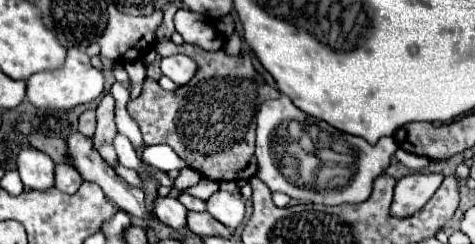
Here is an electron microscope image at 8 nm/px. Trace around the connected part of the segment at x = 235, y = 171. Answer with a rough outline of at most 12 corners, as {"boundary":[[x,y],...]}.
{"boundary":[[160,42],[196,60],[128,100],[144,142],[204,178],[248,180],[256,110],[280,92],[248,56]]}

